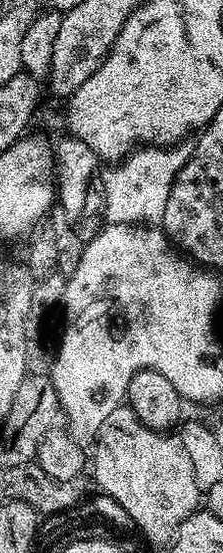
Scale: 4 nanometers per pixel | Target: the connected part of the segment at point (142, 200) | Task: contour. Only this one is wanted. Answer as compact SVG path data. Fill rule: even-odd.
M178 142L172 146L141 146L124 160L114 163L104 173L105 219L110 224L156 225L163 218L167 194L181 168L189 160L190 145Z

